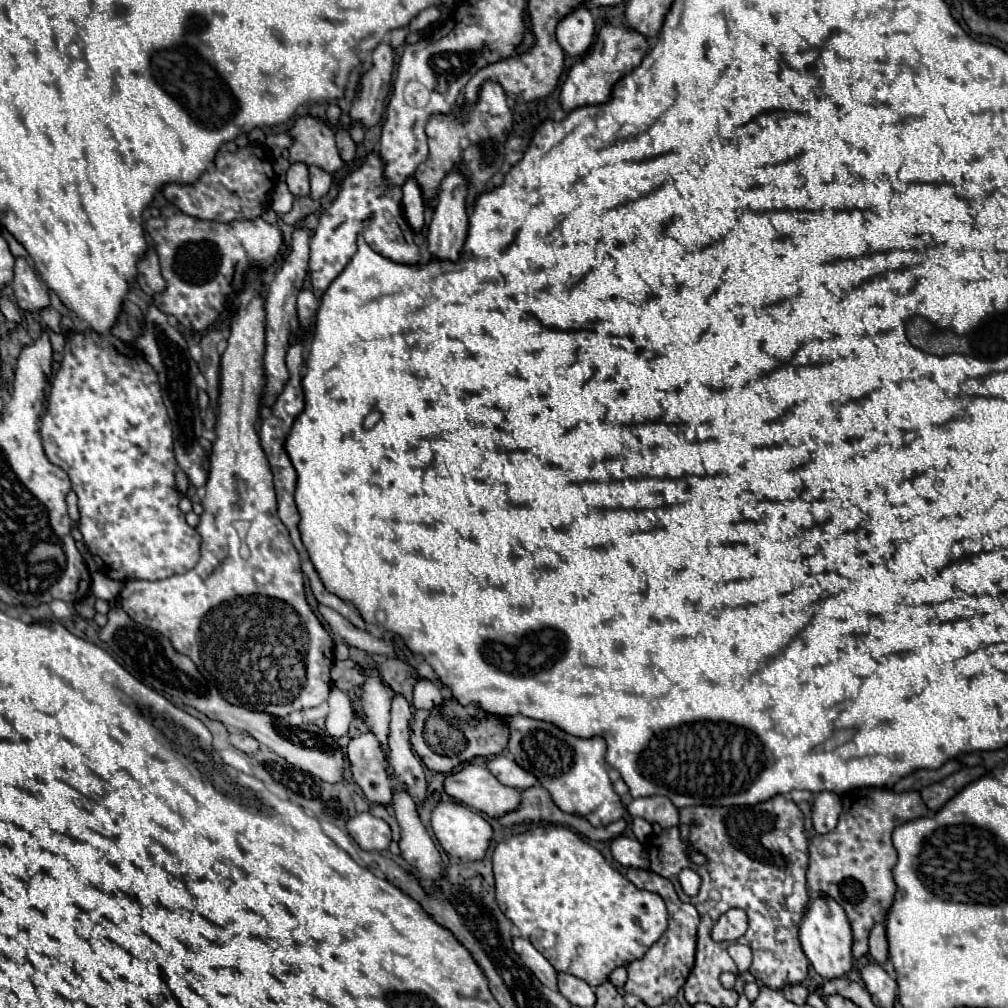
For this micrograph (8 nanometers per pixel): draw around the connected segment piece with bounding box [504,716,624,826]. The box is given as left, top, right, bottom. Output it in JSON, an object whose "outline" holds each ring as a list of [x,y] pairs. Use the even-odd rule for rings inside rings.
{"outline":[[[526,716],[504,718],[504,724],[510,730],[508,752],[512,752],[514,762],[538,778],[540,786],[552,794],[552,800],[560,810],[576,816],[588,816],[594,812],[604,826],[622,818],[624,804],[608,778],[604,762],[606,742],[602,738],[576,738],[554,724]]]}

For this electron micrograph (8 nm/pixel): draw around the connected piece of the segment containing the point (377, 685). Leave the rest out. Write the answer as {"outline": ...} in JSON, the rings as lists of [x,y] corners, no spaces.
{"outline":[[[366,670],[368,680],[362,684],[362,696],[360,696],[360,708],[366,716],[368,728],[378,736],[380,744],[386,746],[388,736],[388,720],[390,720],[390,700],[392,690],[384,686],[384,682],[376,676],[374,670]]]}

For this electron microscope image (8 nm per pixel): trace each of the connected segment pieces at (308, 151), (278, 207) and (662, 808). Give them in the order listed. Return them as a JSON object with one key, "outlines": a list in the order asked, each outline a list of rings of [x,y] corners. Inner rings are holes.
{"outlines":[[[[300,116],[286,132],[292,136],[290,162],[316,164],[326,172],[336,172],[344,162],[334,142],[334,130],[330,124],[316,116]]],[[[278,182],[274,186],[272,194],[270,194],[270,206],[272,206],[272,210],[276,210],[278,214],[290,212],[292,210],[292,202],[294,202],[294,196],[288,190],[288,184],[286,182]]],[[[650,796],[650,798],[634,798],[628,804],[630,816],[638,816],[648,820],[650,824],[660,824],[662,828],[678,826],[678,810],[676,806],[664,796]]]]}

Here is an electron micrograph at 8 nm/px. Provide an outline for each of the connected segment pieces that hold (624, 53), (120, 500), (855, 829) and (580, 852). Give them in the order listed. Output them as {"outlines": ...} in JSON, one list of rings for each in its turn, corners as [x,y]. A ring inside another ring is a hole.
{"outlines":[[[[608,22],[596,36],[596,44],[572,66],[566,82],[562,84],[560,102],[564,110],[574,110],[576,106],[586,104],[604,104],[610,100],[612,86],[626,74],[630,74],[636,66],[640,66],[644,54],[648,52],[648,38],[630,26],[616,26]]],[[[82,330],[82,332],[72,332],[66,338],[66,346],[64,346],[64,358],[60,364],[60,370],[56,372],[54,380],[52,380],[52,390],[48,396],[48,406],[44,416],[40,418],[40,436],[42,436],[42,444],[44,444],[44,452],[48,456],[48,460],[56,466],[60,466],[72,480],[72,488],[78,494],[78,510],[80,510],[80,518],[76,522],[78,530],[82,532],[84,544],[88,546],[98,570],[102,574],[106,574],[112,580],[118,582],[126,582],[126,580],[160,580],[160,578],[168,578],[174,574],[184,574],[188,570],[192,570],[196,566],[196,562],[200,560],[200,534],[188,526],[184,512],[178,508],[180,502],[180,492],[176,488],[174,482],[174,472],[176,472],[176,458],[174,458],[174,446],[172,446],[172,424],[168,418],[168,410],[162,402],[162,394],[160,394],[160,384],[158,384],[158,376],[152,370],[152,366],[148,366],[148,362],[140,356],[124,356],[122,352],[116,350],[116,346],[100,346],[100,334],[96,334],[94,330]]],[[[886,788],[852,790],[842,796],[842,814],[838,826],[824,836],[814,836],[810,842],[810,868],[806,874],[810,898],[834,898],[844,908],[854,932],[852,954],[856,960],[868,954],[868,936],[874,926],[874,918],[884,918],[894,900],[896,882],[892,878],[892,830],[898,824],[896,814],[902,814],[904,824],[912,818],[928,816],[930,810],[924,806],[920,792],[896,794]],[[824,840],[830,840],[836,846],[836,856],[822,856],[818,852],[818,846]]],[[[538,826],[512,836],[494,850],[496,900],[520,934],[542,952],[556,972],[582,978],[590,986],[606,982],[608,976],[632,960],[640,958],[666,930],[666,906],[658,894],[638,890],[620,872],[606,864],[604,856],[586,844],[578,834],[558,826]]]]}

